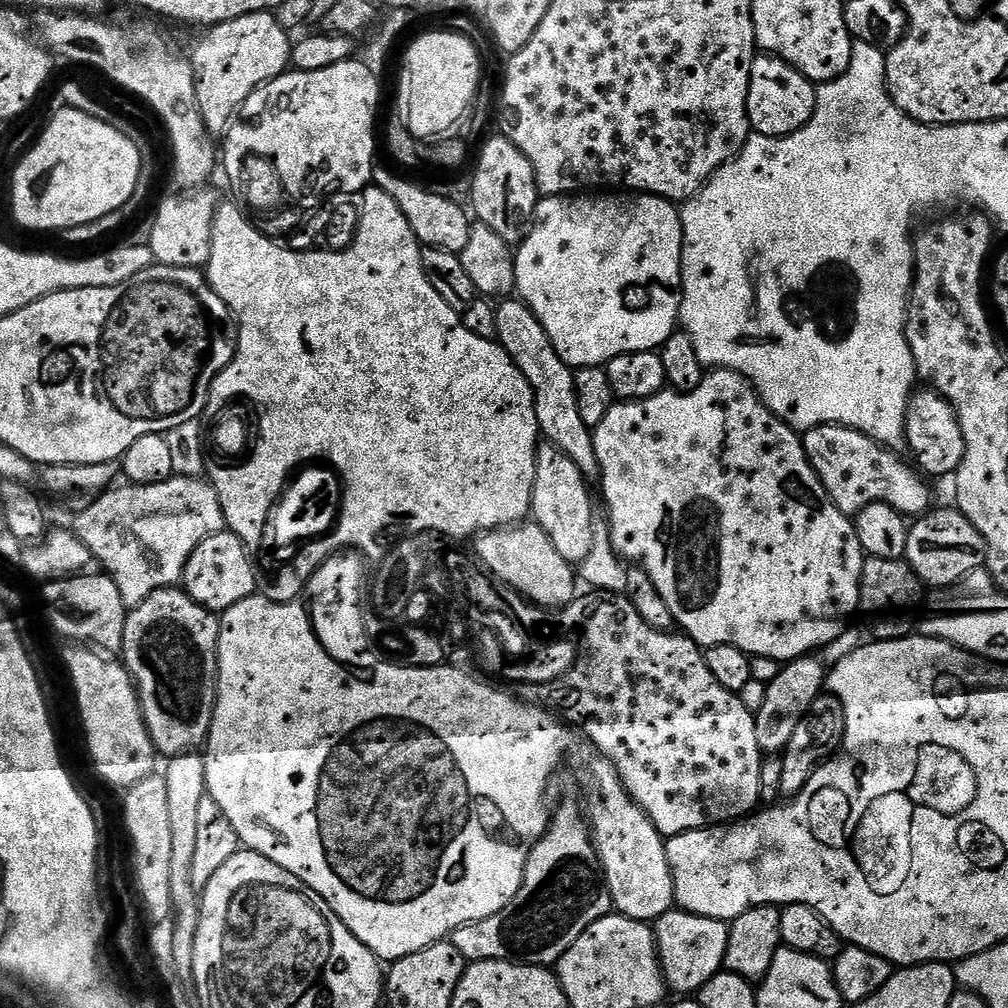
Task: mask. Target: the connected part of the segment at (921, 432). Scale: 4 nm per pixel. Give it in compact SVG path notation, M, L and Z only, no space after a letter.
M935 390L913 391L904 415L904 439L906 448L912 451L915 467L921 473L951 477L964 460L962 426L948 405L948 401Z

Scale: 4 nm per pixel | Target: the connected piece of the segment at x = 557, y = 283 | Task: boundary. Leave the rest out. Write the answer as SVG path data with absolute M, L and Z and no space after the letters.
M648 192L635 194L569 194L566 196L546 196L536 205L536 213L526 235L515 249L516 292L519 299L542 322L554 350L571 365L573 369L595 368L607 365L609 360L631 352L655 352L663 348L672 333L677 331L680 319L680 294L682 282L682 250L684 235L680 221L680 208L673 201L663 200L661 196L652 196Z

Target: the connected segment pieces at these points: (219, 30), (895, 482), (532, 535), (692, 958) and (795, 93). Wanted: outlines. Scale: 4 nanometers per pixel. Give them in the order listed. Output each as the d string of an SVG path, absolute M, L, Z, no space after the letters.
M272 12L246 14L230 22L211 25L205 32L208 33L193 46L192 52L190 51L192 73L196 75L196 101L202 122L209 132L224 134L227 133L228 126L232 123L236 109L242 102L246 102L246 98L250 98L250 94L254 94L256 88L261 88L275 76L282 76L289 71L293 41L288 40L289 29L282 27Z
M819 424L803 433L804 450L810 466L818 474L822 486L828 491L828 496L849 518L854 518L866 506L871 504L888 504L898 510L906 518L919 518L933 507L932 492L928 489L929 481L915 467L903 464L891 448L885 448L874 438L862 434L853 428L844 428L841 424Z
M521 522L507 528L497 528L490 532L482 532L475 537L475 559L501 585L519 592L525 600L537 608L545 610L563 610L578 595L578 576L573 565L569 564L558 550L554 550L554 542L535 522Z
M673 910L655 921L656 950L660 954L660 967L664 970L667 987L676 994L696 994L716 972L724 968L724 955L728 941L728 924L722 920L706 918L693 912Z
M758 54L750 66L748 87L748 122L757 136L788 136L796 132L810 118L816 109L817 85L790 66L780 56Z

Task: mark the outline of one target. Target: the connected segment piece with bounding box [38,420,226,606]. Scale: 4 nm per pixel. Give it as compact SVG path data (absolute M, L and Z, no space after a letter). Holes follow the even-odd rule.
M191 420L191 421L190 421L190 422L182 422L182 426L174 426L174 430L170 430L170 431L169 431L169 432L167 432L167 433L166 433L166 435L167 435L167 437L168 437L168 441L169 441L169 442L170 442L170 458L171 458L171 460L173 460L173 461L174 461L174 473L175 473L175 475L173 475L173 477L172 477L172 479L170 479L170 480L167 480L167 481L166 481L166 482L158 482L158 483L157 483L157 484L134 484L134 483L132 483L132 481L130 481L130 480L125 480L125 479L121 479L121 480L120 480L120 481L119 481L119 483L120 483L120 484L112 484L112 485L110 485L110 484L111 484L111 483L112 483L112 482L113 482L113 481L114 481L114 480L115 480L115 479L116 479L116 478L117 478L117 480L118 480L118 479L119 479L119 476L120 476L120 475L121 475L121 472L122 472L122 468L121 468L121 465L120 465L120 464L119 464L119 463L118 463L118 462L117 462L117 461L115 461L115 460L111 460L111 461L110 461L110 462L104 462L104 463L92 463L92 464L53 464L53 465L47 465L47 466L46 466L46 467L43 467L43 468L42 468L42 469L41 469L41 472L40 472L40 473L39 473L39 476L38 476L38 482L41 482L41 484L42 484L42 486L43 486L43 488L44 488L44 489L45 489L45 490L46 490L46 491L47 491L47 492L48 492L48 493L49 493L49 494L50 494L50 495L52 495L52 496L54 496L54 497L56 497L56 498L58 498L58 499L60 499L60 500L62 500L62 501L63 501L63 502L64 502L64 503L65 503L65 504L66 504L66 506L67 506L67 508L68 508L68 509L70 509L70 510L72 510L72 511L74 511L74 512L80 512L80 511L81 511L81 512L80 512L80 513L78 513L78 514L77 514L77 516L76 516L76 525L74 525L74 531L75 531L75 533L76 533L76 536L77 536L77 537L78 537L78 538L79 538L79 539L80 539L80 540L81 540L81 541L82 541L82 542L83 542L83 543L84 543L84 545L86 545L86 547L87 547L87 548L88 548L88 549L89 549L89 550L90 550L90 554L91 554L91 555L92 555L92 557L94 557L94 558L95 558L95 559L96 559L96 563L97 563L97 564L99 564L99 565L100 565L100 567L101 567L101 569L103 569L103 571L105 571L105 572L107 572L107 573L108 573L108 575L109 575L109 576L111 576L111 578L112 578L112 581L113 581L113 582L114 582L114 586L118 586L118 594L122 594L122 602L123 602L123 603L124 603L124 604L125 604L125 605L126 605L126 606L135 606L135 605L137 605L137 604L140 604L140 603L142 603L142 602L143 602L143 600L145 600L145 599L146 599L146 598L150 598L150 594L154 594L154 593L155 593L155 592L156 592L156 591L157 591L157 590L159 590L159 589L160 589L160 588L170 588L170 587L173 587L173 586L176 586L176 585L179 585L179 584L180 584L180 583L181 583L181 581L183 581L183 578L184 578L184 567L185 567L185 566L186 566L186 562L190 562L190 554L194 554L194 550L195 550L195 549L196 549L196 548L197 548L197 547L198 547L198 545L200 545L200 543L201 543L201 542L203 542L203 541L204 541L204 540L205 540L205 539L206 539L206 538L210 538L210 537L211 537L211 536L213 536L213 535L214 535L214 534L218 534L218 533L219 533L219 532L223 532L223 531L225 531L225 528L226 528L226 525L225 525L225 523L224 523L224 515L223 515L223 514L222 514L222 506L221 506L221 505L220 505L220 503L219 503L219 502L218 502L218 494L217 494L217 493L216 493L216 490L215 490L215 487L213 487L213 485L212 485L212 484L211 484L211 483L209 483L209 481L208 481L208 480L207 480L207 479L204 479L204 478L201 478L201 480L195 480L195 478L194 478L194 477L192 477L192 476L201 476L201 477L203 477L203 476L204 476L204 475L205 475L205 470L204 470L204 430L203 430L203 427L202 427L202 424L201 424L201 421L200 421L200 420ZM109 485L110 485L110 486L109 486ZM108 486L109 486L109 488L108 488L108 489L106 489L106 488L107 488L107 487L108 487ZM104 489L106 489L106 490L105 490L105 492L104 492L104 493L102 493L102 494L101 494L101 496L100 496L100 497L98 497L98 498L97 498L97 500L96 500L96 501L94 501L94 502L93 502L93 504L92 504L92 505L90 505L90 506L89 506L89 508L87 508L87 506L88 506L88 504L89 504L89 503L90 503L90 502L91 502L91 500L92 500L92 498L91 498L91 496L94 496L94 495L96 495L96 494L98 494L98 493L100 493L100 492L101 492L101 491L102 491L102 490L104 490Z

